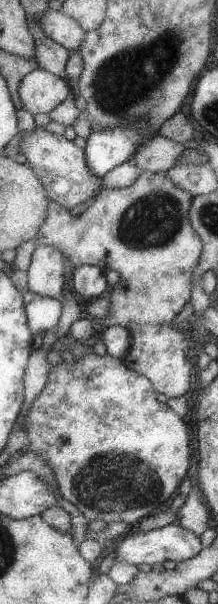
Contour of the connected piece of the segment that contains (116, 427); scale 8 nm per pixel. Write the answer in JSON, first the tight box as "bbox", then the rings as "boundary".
{"bbox":[24,342,190,529],"boundary":[[[90,342],[90,350],[83,356],[76,357],[72,364],[63,361],[58,366],[51,366],[48,374],[48,383],[44,386],[40,395],[33,401],[29,414],[27,415],[28,428],[24,428],[28,435],[28,444],[24,446],[24,453],[33,452],[42,458],[46,464],[52,469],[54,479],[58,481],[58,490],[60,495],[72,503],[80,513],[86,517],[88,522],[93,520],[103,520],[109,526],[116,522],[125,522],[132,529],[132,522],[136,522],[138,518],[150,517],[154,515],[154,510],[161,510],[166,505],[168,498],[174,494],[174,490],[178,488],[180,480],[186,476],[186,470],[190,466],[190,440],[188,440],[188,426],[184,422],[182,426],[182,418],[172,412],[166,404],[160,404],[156,400],[155,388],[152,382],[146,376],[136,373],[134,369],[128,367],[124,360],[119,357],[112,357],[110,354],[106,356],[98,356],[92,348]]]}

